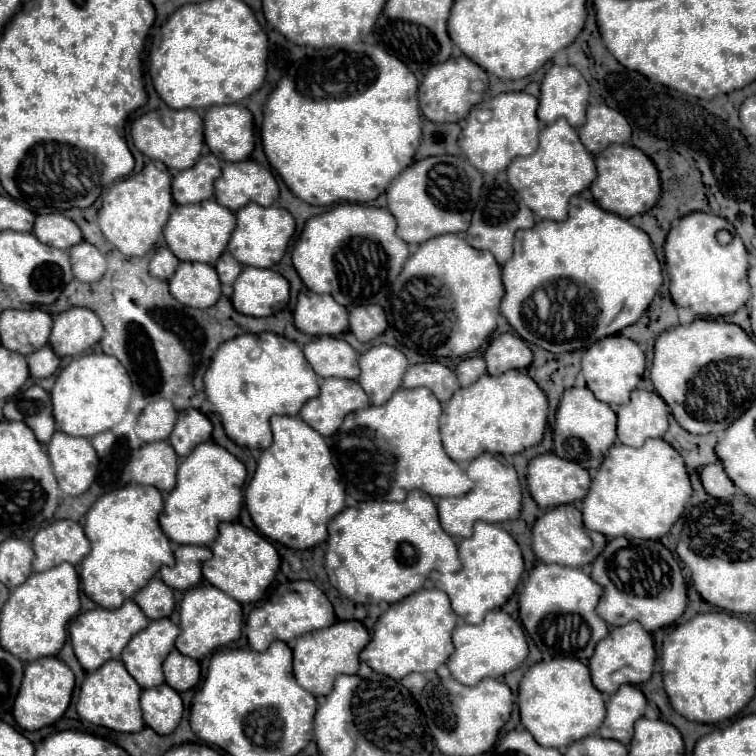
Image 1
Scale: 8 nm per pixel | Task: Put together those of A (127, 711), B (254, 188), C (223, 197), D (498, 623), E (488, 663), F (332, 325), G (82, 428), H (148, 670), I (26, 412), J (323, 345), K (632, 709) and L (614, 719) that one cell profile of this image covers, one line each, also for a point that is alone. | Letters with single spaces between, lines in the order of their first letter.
A
B C
D E
F
G
H
I
J
K L

